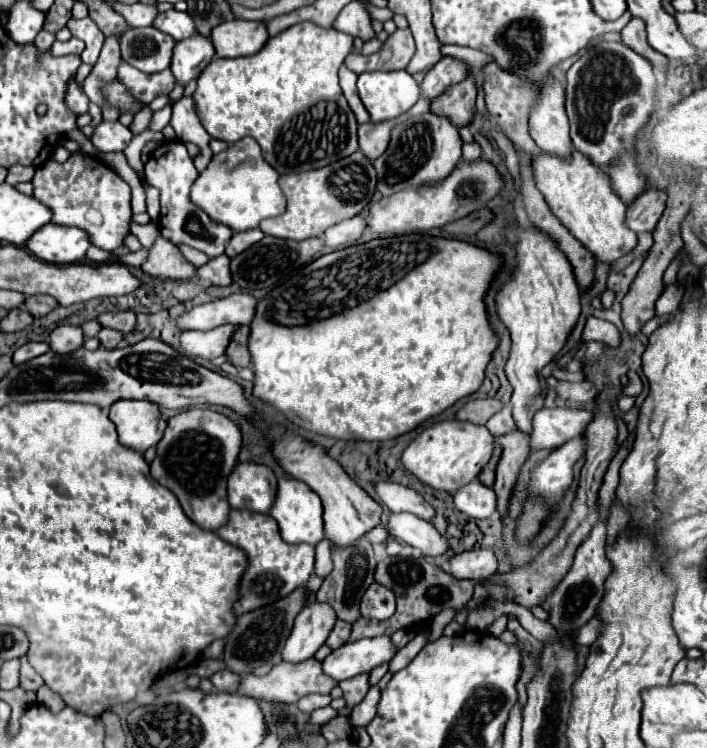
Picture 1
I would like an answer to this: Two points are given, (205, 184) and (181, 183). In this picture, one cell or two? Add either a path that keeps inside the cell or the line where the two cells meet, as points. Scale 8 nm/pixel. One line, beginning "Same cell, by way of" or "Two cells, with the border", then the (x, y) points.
Two cells, with the border (200, 173), (191, 186), (189, 198), (191, 202), (195, 203), (195, 206), (200, 207), (203, 212), (206, 212), (211, 220), (219, 222)

